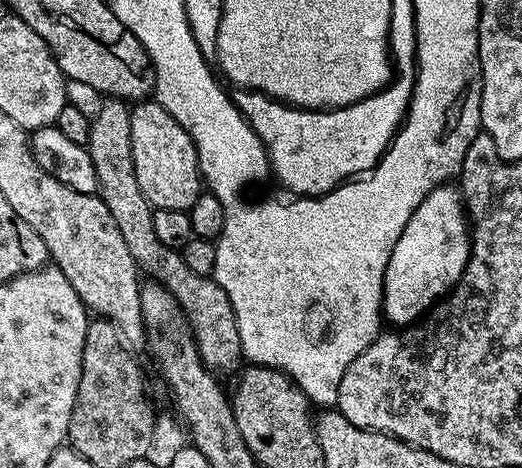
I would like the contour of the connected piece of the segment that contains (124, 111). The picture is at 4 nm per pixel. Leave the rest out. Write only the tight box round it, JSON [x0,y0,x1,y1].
[87,98,243,378]

